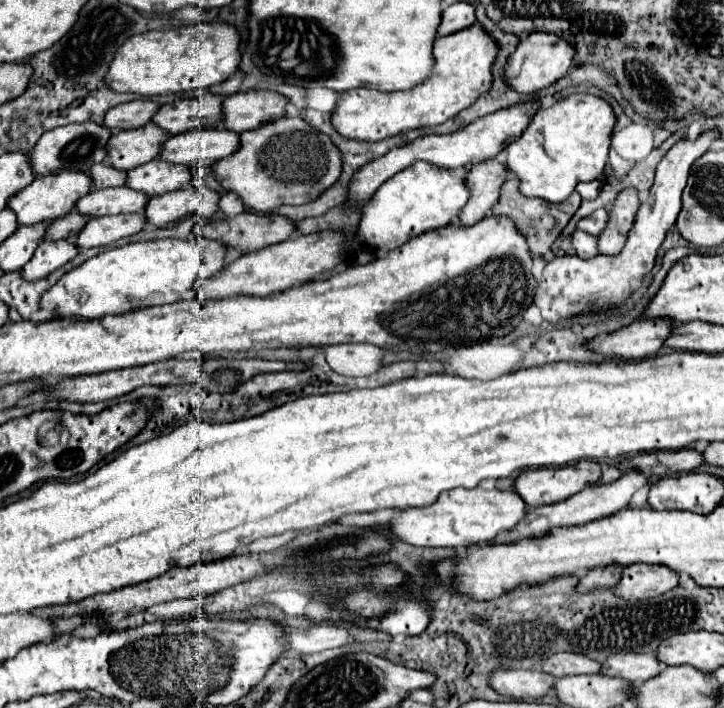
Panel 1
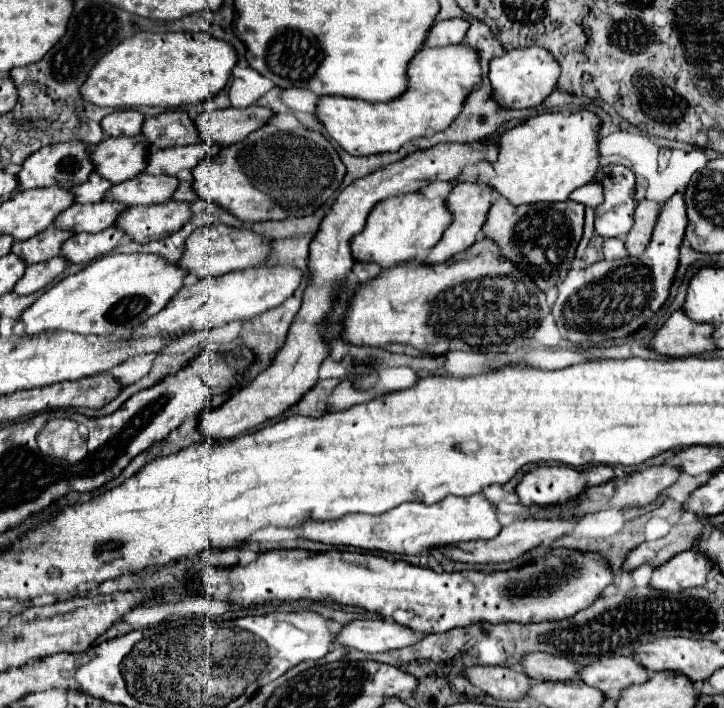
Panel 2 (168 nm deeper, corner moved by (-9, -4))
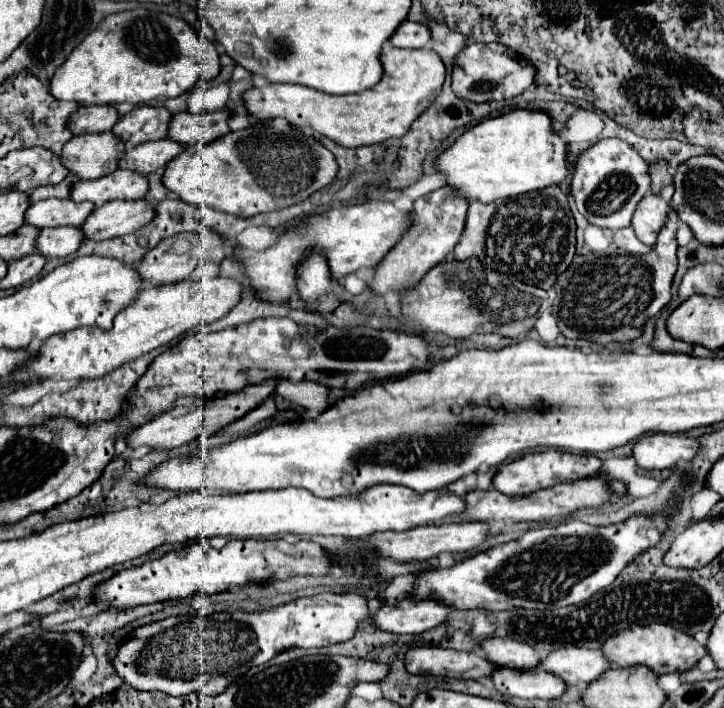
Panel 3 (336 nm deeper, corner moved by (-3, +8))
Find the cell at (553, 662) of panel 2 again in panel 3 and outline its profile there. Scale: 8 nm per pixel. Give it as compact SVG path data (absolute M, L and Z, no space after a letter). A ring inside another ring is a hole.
M499 636L483 638L479 642L479 648L485 652L485 658L491 664L503 666L503 668L527 670L527 668L535 668L539 660L535 650L529 644L517 642L511 638L499 638Z

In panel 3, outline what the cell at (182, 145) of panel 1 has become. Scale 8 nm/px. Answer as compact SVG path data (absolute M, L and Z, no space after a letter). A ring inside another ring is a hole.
M157 140L157 142L145 142L125 152L125 156L119 160L119 168L131 170L131 172L155 172L157 168L165 166L169 160L179 156L183 152L183 146L173 140Z

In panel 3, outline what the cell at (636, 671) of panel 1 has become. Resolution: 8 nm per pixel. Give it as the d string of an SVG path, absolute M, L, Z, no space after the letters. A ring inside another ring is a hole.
M567 646L545 656L539 662L539 668L559 676L569 686L575 686L581 682L589 684L591 680L597 680L597 676L601 676L605 668L611 668L611 664L605 662L601 648Z

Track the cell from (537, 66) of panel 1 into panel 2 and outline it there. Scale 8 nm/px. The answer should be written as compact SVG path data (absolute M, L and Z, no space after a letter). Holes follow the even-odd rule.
M529 46L519 50L507 50L501 56L493 58L489 80L493 86L493 96L495 100L499 100L499 104L503 104L505 108L531 108L539 106L557 88L559 74L559 62L551 56L551 52L539 46Z

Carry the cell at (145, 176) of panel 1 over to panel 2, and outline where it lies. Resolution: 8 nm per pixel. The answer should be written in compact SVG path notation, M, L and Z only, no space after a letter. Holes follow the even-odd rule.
M141 172L139 176L115 184L107 192L107 200L117 200L127 206L137 204L161 204L173 198L173 194L179 188L179 180L175 176L153 176L147 172Z

